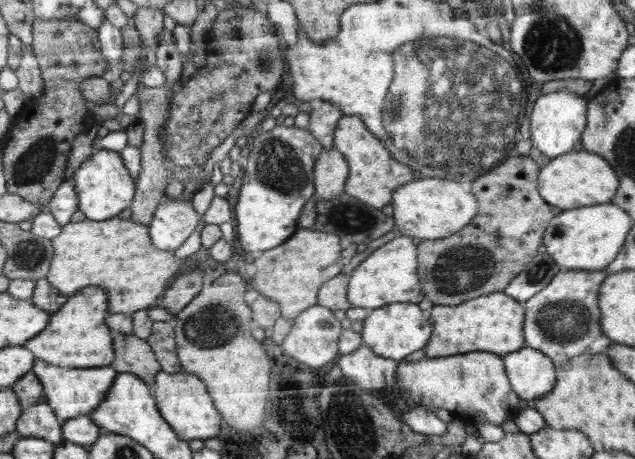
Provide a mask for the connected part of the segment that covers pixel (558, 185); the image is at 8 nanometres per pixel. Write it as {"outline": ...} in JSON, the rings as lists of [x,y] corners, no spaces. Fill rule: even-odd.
{"outline":[[[586,150],[569,152],[551,159],[537,178],[541,195],[550,204],[563,210],[590,206],[590,204],[610,203],[619,185],[618,175],[610,164],[598,153]]]}

